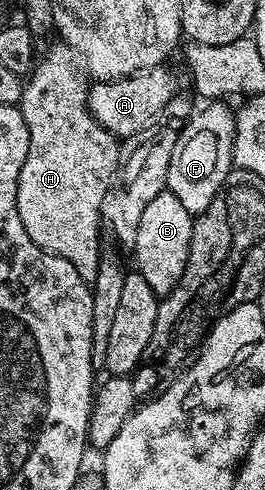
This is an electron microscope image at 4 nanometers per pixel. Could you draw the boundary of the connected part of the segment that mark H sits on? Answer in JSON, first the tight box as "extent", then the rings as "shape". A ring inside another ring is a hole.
{"extent":[18,41,114,285],"shape":[[[56,41],[56,44],[43,55],[44,52],[35,60],[18,104],[30,133],[30,149],[26,153],[22,173],[18,177],[18,217],[22,217],[26,233],[30,233],[30,237],[42,250],[70,261],[70,265],[78,269],[78,277],[92,285],[102,256],[100,199],[98,194],[96,195],[96,151],[110,150],[112,143],[114,144],[114,137],[102,125],[98,125],[98,121],[90,113],[90,83],[72,48],[63,41]]]}

